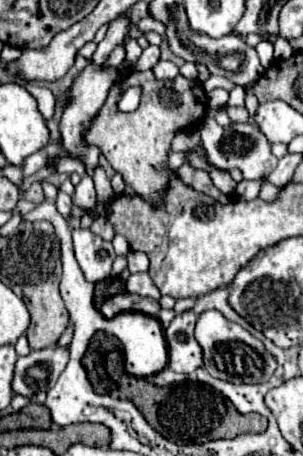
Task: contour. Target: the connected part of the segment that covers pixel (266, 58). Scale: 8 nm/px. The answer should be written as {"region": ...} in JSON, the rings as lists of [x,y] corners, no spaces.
{"region":[[[261,34],[261,38],[263,38],[263,40],[255,46],[255,50],[257,50],[257,54],[259,54],[259,60],[261,60],[263,68],[269,68],[269,64],[273,62],[273,44],[267,40],[269,34]]]}

